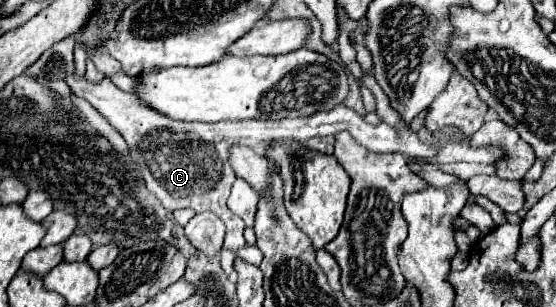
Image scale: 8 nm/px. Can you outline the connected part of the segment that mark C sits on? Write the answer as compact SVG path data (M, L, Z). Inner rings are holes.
M70 75L66 79L70 89L76 97L86 99L92 107L96 107L110 125L126 139L130 157L138 163L142 177L146 181L148 191L162 203L162 207L174 211L182 207L190 207L196 213L202 211L214 211L226 225L226 239L224 247L230 251L238 251L246 245L244 239L244 221L236 217L228 205L226 199L230 195L230 187L236 179L230 163L228 163L228 147L232 143L242 143L259 148L259 153L264 152L264 147L276 139L308 139L316 135L336 135L340 131L352 133L356 141L360 141L370 151L400 151L406 157L416 155L430 163L438 161L470 161L470 163L496 163L502 159L502 151L496 147L480 147L470 149L468 143L456 143L456 141L442 141L432 139L430 145L420 143L414 137L414 131L406 131L402 135L396 135L394 129L386 123L380 125L368 125L364 119L348 109L346 105L338 105L332 111L314 113L310 117L298 117L298 119L280 119L280 121L222 121L222 123L198 123L198 121L170 121L170 117L162 117L162 113L154 113L154 109L146 109L138 97L132 93L126 93L110 79L104 79L102 83L88 83L84 77L76 79L76 75Z

